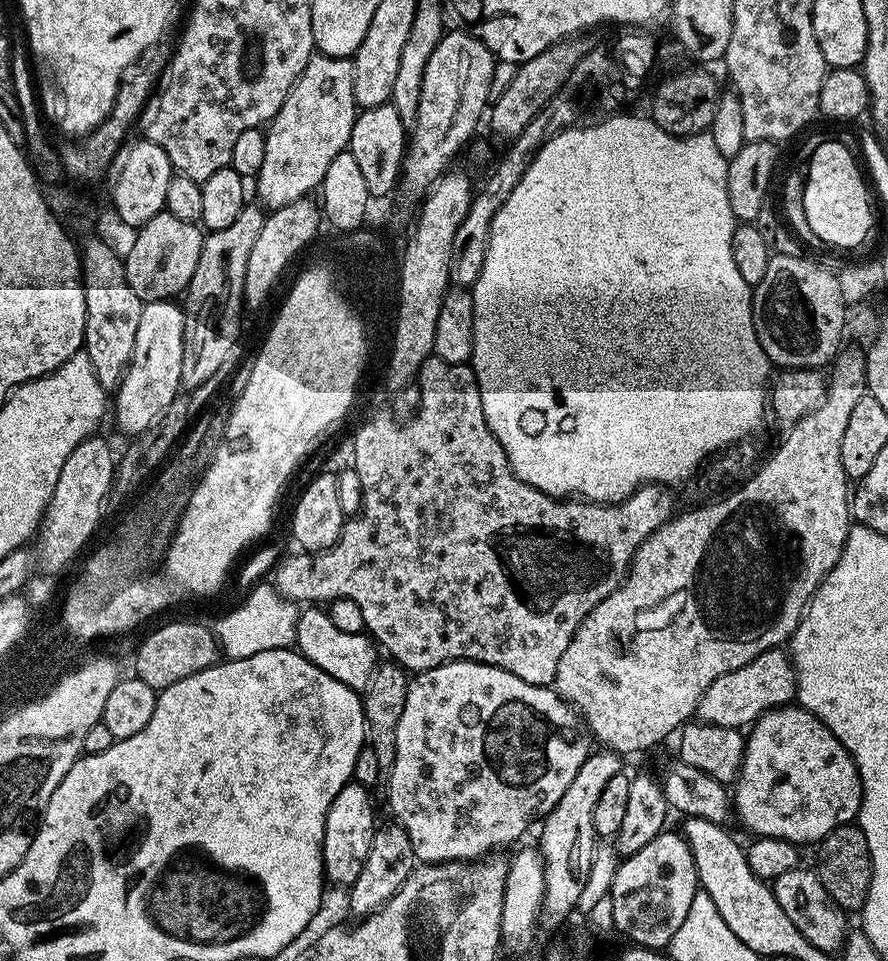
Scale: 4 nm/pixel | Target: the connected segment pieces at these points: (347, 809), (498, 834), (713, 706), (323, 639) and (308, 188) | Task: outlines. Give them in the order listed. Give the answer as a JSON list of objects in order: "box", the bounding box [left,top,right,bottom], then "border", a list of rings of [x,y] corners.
[{"box":[324,782,378,885],"border":[[[350,782],[338,790],[334,802],[330,802],[324,831],[324,875],[327,883],[352,885],[362,874],[366,854],[370,854],[370,842],[374,838],[378,821],[372,809],[372,795],[363,784]]]},{"box":[386,660,590,864],"border":[[[473,660],[446,662],[425,672],[417,672],[411,677],[406,694],[406,706],[402,706],[402,718],[398,718],[394,766],[386,772],[388,808],[396,815],[393,816],[395,823],[399,824],[402,830],[406,830],[406,838],[410,838],[410,846],[417,861],[425,864],[441,864],[447,860],[478,860],[481,856],[504,850],[507,844],[514,843],[532,823],[535,825],[552,812],[554,806],[558,806],[562,794],[566,794],[570,782],[574,782],[574,774],[578,774],[582,762],[586,762],[586,758],[590,755],[588,744],[590,745],[590,733],[579,712],[571,704],[567,704],[551,687],[522,682],[522,678],[514,678],[514,674],[482,662]]]},{"box":[695,647,796,730],"border":[[[783,647],[771,648],[746,662],[746,666],[722,674],[722,678],[714,678],[698,702],[695,719],[702,724],[744,730],[755,724],[763,712],[783,708],[795,700],[796,667],[792,665],[791,655]]]},{"box":[294,606,378,690],"border":[[[308,606],[305,608],[300,612],[297,620],[294,644],[298,651],[310,662],[314,662],[314,666],[318,666],[318,670],[326,670],[326,674],[330,674],[330,678],[338,678],[338,682],[357,690],[367,688],[372,671],[375,670],[378,663],[377,645],[364,632],[346,634],[342,630],[338,630],[338,626],[334,626],[334,622],[330,622],[328,613],[323,607]]]},{"box":[254,55,357,210],"border":[[[313,55],[306,70],[302,70],[302,74],[296,79],[296,85],[288,91],[286,102],[282,102],[278,114],[267,125],[266,158],[262,162],[262,170],[254,177],[256,192],[260,195],[259,203],[265,209],[275,210],[285,208],[290,202],[303,200],[309,194],[315,193],[330,162],[334,162],[338,154],[346,151],[357,115],[351,59]]]}]

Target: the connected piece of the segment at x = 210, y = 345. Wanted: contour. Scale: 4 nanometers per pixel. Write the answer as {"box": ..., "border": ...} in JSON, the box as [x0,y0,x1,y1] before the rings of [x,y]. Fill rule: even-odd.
{"box":[181,203,265,389],"border":[[[245,203],[242,214],[234,218],[226,230],[208,232],[202,254],[198,254],[198,270],[190,278],[182,296],[184,309],[184,349],[182,350],[181,389],[200,388],[224,363],[240,336],[240,315],[246,312],[244,283],[246,262],[258,233],[264,225],[265,209],[259,203]]]}

